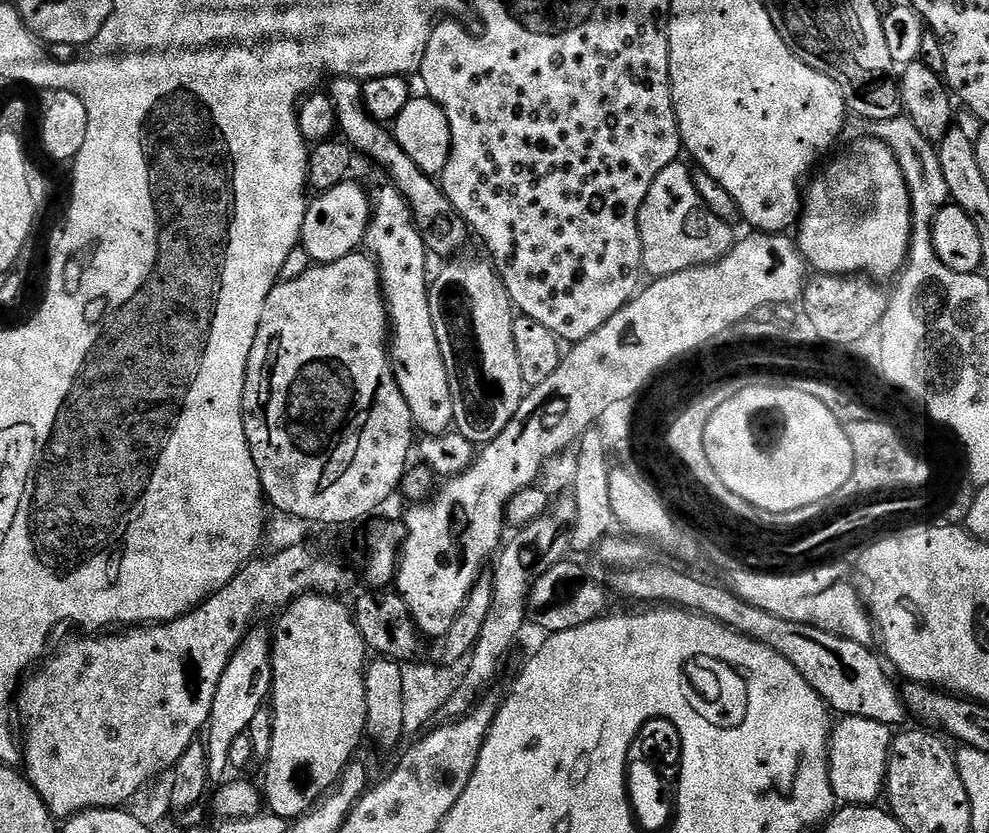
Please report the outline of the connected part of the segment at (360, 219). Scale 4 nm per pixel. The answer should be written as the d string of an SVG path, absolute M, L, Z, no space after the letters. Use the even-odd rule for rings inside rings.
M347 180L334 190L317 195L309 201L306 218L303 219L300 246L310 254L313 263L329 264L349 256L362 245L371 220L371 197L363 188Z

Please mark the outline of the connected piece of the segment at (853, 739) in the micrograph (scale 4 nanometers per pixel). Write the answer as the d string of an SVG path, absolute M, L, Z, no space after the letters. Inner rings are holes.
M857 716L843 717L833 727L828 745L828 773L832 792L844 806L872 806L885 795L884 780L888 776L888 755L894 732L882 722Z

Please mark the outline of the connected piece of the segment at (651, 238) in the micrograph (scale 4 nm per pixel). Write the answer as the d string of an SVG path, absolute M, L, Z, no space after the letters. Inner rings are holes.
M684 162L666 166L666 170L662 170L658 178L654 178L654 186L650 186L650 194L646 194L646 202L642 202L642 210L638 214L638 230L642 238L644 272L650 274L649 277L669 276L703 264L714 264L733 246L733 225L727 220L718 218L706 206L706 202L702 202L702 194L698 194L692 181L693 175L693 169L688 169Z

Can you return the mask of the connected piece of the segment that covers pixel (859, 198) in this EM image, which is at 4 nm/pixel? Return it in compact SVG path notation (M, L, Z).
M867 139L858 141L837 160L829 159L815 173L816 181L814 176L802 196L800 233L795 233L794 243L817 273L867 274L877 282L885 282L891 276L899 277L908 262L912 199L894 154L880 140Z

